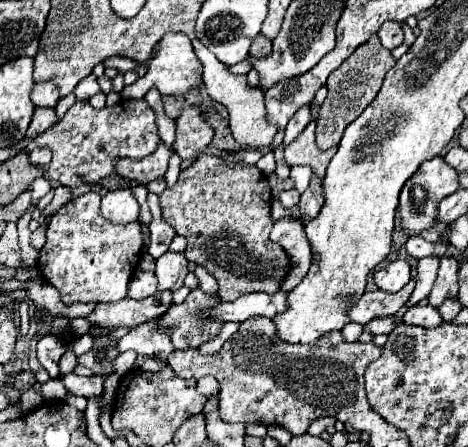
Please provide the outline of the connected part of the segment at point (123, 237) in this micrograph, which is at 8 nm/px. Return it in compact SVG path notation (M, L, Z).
M90 191L68 201L48 221L46 245L40 249L40 271L60 291L64 305L72 303L116 303L126 297L128 283L138 265L144 235L142 225L114 225L100 217L100 195Z

